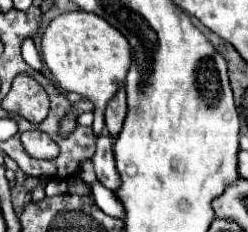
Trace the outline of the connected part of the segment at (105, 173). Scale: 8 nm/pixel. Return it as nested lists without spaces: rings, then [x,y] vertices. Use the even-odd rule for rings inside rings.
[[[104,132],[96,140],[96,154],[91,158],[94,162],[94,170],[98,176],[98,182],[116,192],[120,188],[120,176],[114,164],[114,154],[112,154],[112,138]]]

